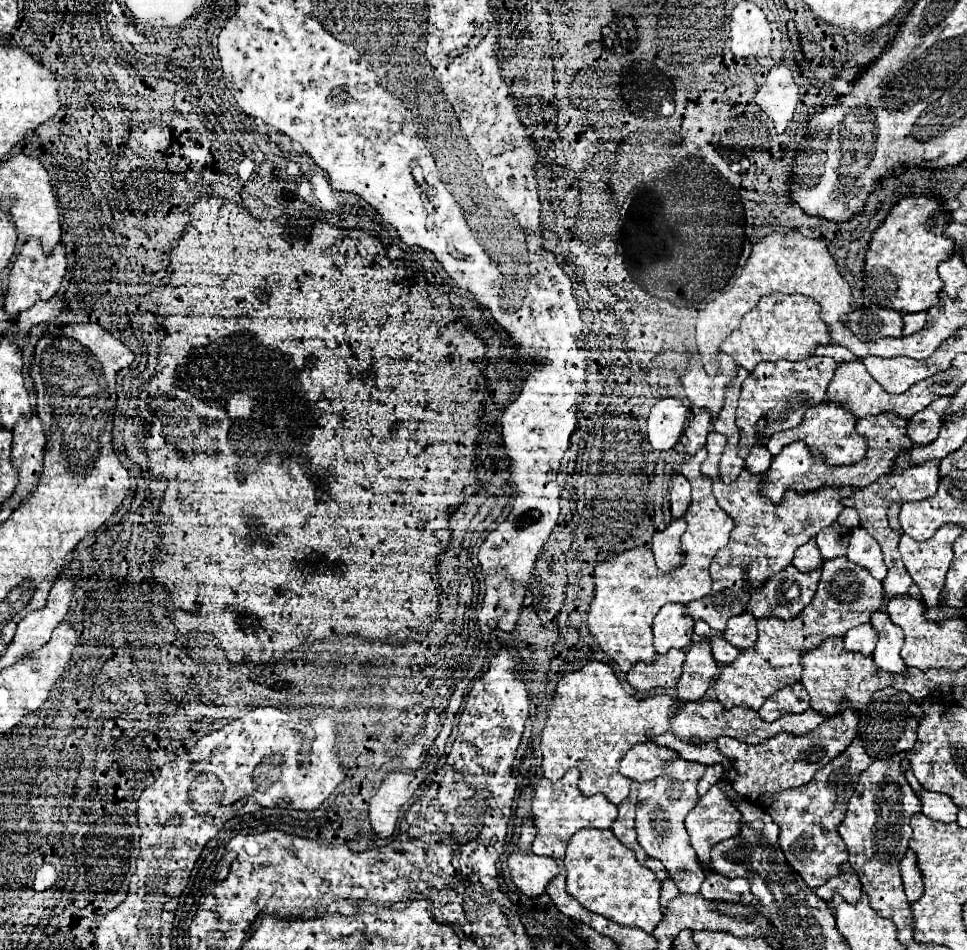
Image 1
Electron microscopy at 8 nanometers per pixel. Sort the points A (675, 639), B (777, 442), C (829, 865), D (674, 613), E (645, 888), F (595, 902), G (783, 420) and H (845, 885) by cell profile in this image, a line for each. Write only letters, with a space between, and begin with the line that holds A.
A D
B
C
E F
G
H

